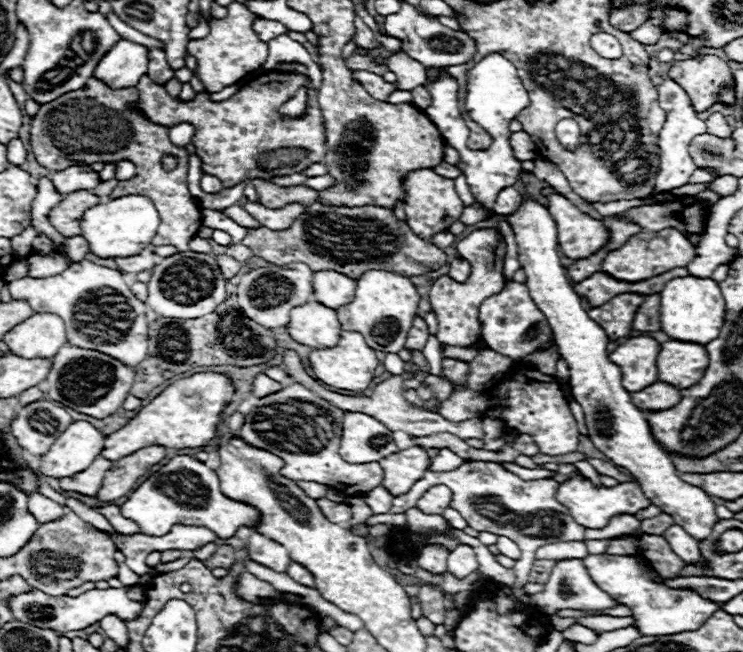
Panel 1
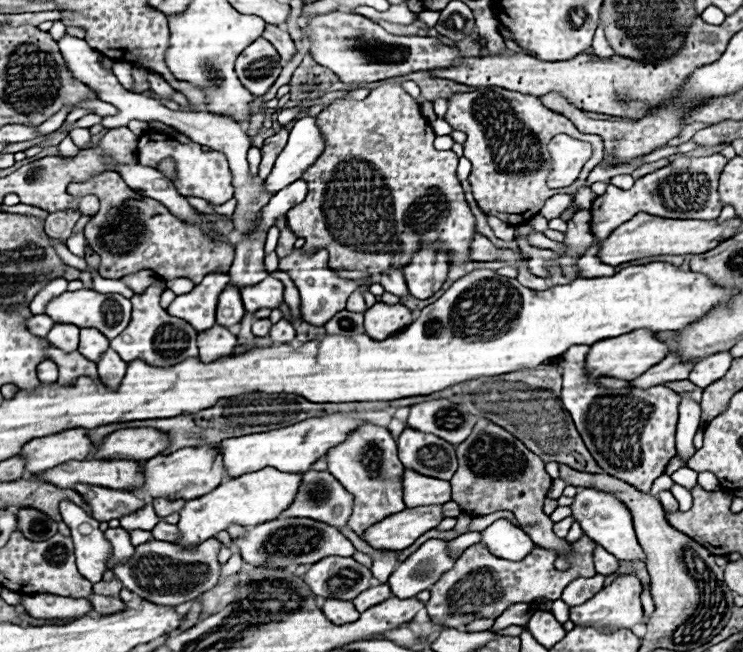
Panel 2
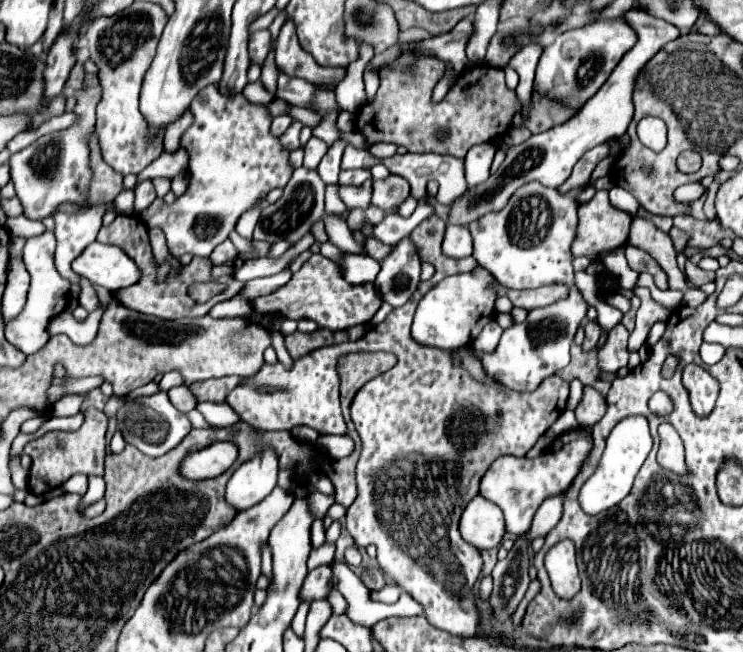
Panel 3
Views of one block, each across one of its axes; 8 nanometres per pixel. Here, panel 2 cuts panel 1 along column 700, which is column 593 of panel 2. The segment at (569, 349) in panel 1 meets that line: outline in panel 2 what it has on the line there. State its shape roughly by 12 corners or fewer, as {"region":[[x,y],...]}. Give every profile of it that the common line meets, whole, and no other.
{"region":[[578,488],[572,516],[618,560],[642,560],[628,508]]}

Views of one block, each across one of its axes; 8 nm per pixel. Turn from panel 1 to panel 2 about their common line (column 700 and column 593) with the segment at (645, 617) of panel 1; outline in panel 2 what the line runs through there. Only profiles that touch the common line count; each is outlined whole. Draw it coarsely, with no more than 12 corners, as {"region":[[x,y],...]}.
{"region":[[618,576],[570,608],[574,624],[632,628],[644,620],[636,576]]}

